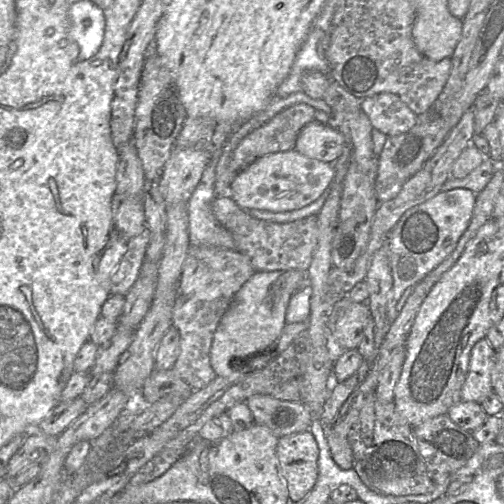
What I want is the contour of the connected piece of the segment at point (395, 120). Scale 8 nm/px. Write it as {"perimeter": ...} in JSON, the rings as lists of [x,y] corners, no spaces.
{"perimeter":[[[379,93],[361,100],[362,111],[372,126],[386,136],[396,136],[410,130],[417,115],[393,93]]]}

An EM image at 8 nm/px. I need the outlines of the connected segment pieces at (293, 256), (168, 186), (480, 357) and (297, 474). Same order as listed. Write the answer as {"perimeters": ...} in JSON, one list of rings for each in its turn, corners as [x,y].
{"perimeters":[[[[228,195],[216,197],[211,207],[217,220],[232,234],[236,250],[249,258],[256,272],[308,271],[318,241],[317,215],[282,224],[264,221],[239,207]]],[[[173,148],[159,182],[166,205],[188,202],[210,158],[207,150]]],[[[486,338],[473,346],[470,354],[468,373],[461,388],[462,401],[481,403],[493,391],[492,370],[496,363],[496,351]]],[[[310,429],[279,438],[276,447],[290,503],[304,499],[318,479],[319,448]]]]}

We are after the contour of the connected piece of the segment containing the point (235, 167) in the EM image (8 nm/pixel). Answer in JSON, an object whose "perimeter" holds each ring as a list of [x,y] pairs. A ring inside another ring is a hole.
{"perimeter":[[[299,103],[277,113],[270,120],[246,135],[233,152],[231,171],[236,174],[267,154],[295,149],[300,130],[315,120],[315,109],[308,104]]]}

